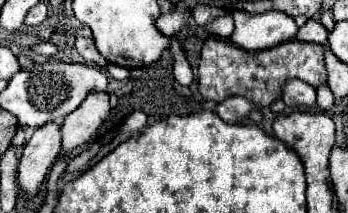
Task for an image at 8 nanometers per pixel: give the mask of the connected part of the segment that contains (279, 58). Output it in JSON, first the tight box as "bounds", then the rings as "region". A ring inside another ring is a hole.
{"bounds":[198,39,328,107],"region":[[[206,39],[202,47],[202,59],[198,67],[198,91],[204,101],[222,103],[228,97],[242,95],[252,99],[260,107],[270,107],[276,99],[282,97],[282,89],[290,79],[300,79],[314,89],[328,83],[328,71],[324,63],[324,47],[316,43],[288,41],[264,51],[246,51],[232,45],[226,39]],[[202,77],[202,85],[200,85]]]}

